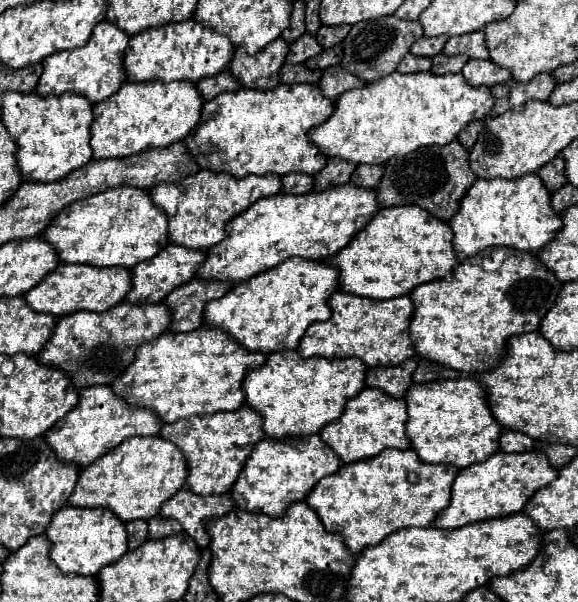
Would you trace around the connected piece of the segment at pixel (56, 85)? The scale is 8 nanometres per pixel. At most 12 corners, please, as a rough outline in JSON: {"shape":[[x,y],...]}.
{"shape":[[101,21],[81,49],[43,59],[35,91],[73,91],[91,103],[127,79],[129,45],[117,25]]}

